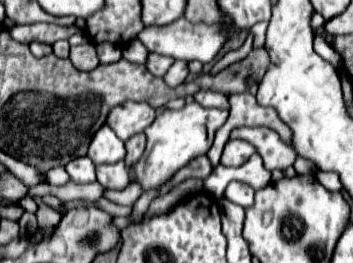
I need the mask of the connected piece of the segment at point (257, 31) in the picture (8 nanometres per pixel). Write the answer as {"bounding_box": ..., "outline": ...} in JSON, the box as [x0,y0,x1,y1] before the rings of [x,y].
{"bounding_box":[250,22,268,48],"outline":[[[258,22],[250,28],[250,32],[254,36],[253,48],[264,47],[266,31],[268,28],[268,22]]]}

